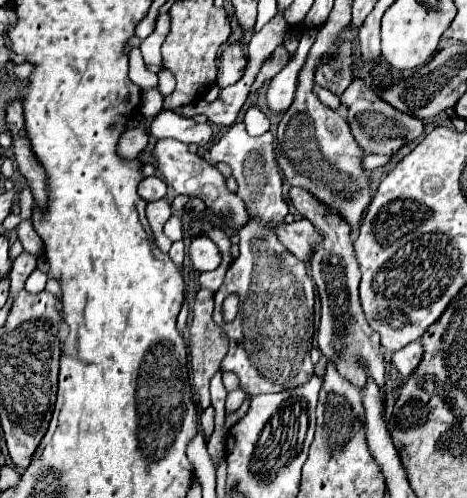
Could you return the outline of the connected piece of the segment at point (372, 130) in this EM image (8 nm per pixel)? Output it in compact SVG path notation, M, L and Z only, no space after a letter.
M356 79L348 91L340 97L340 103L348 109L348 115L346 115L346 121L352 129L352 135L354 139L358 141L358 145L366 151L366 153L386 153L386 155L392 155L396 153L400 147L412 143L412 141L418 141L422 135L424 135L424 129L426 129L426 123L422 119L416 119L416 117L410 117L398 109L394 109L392 105L380 101L366 85L362 79Z

